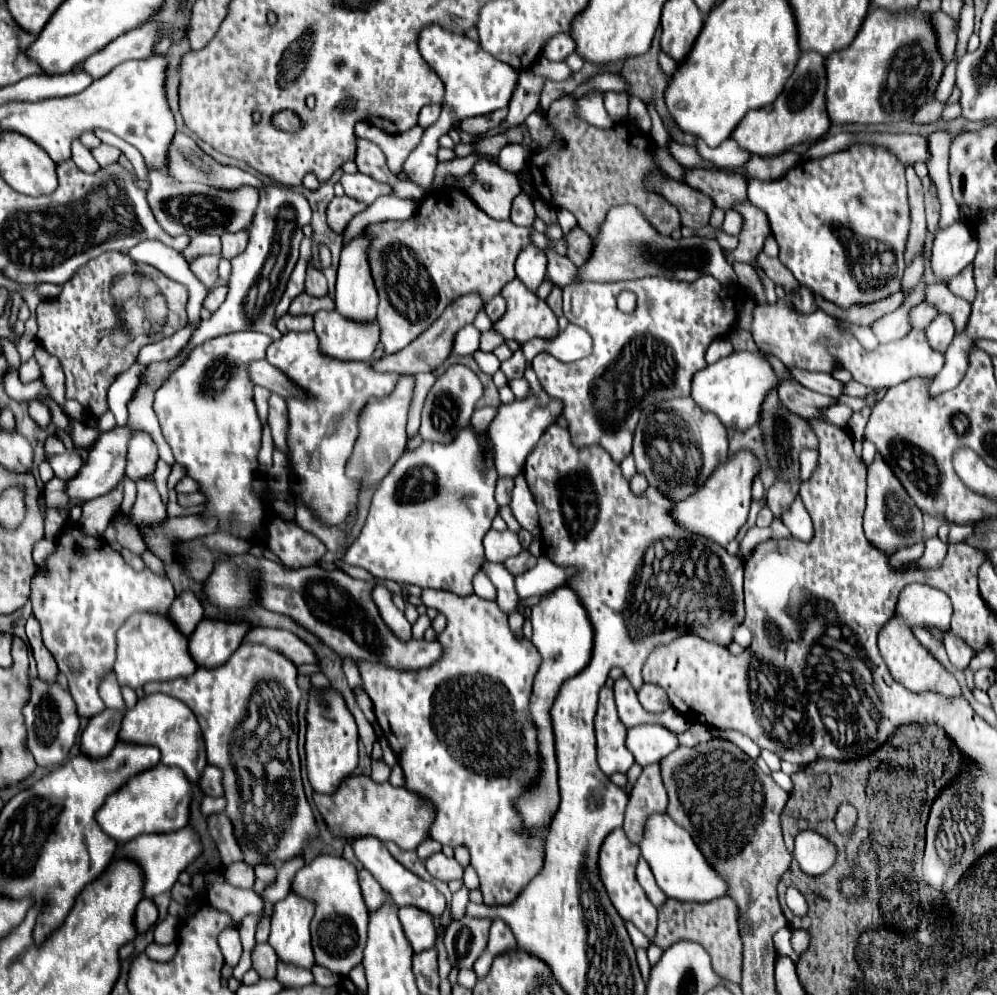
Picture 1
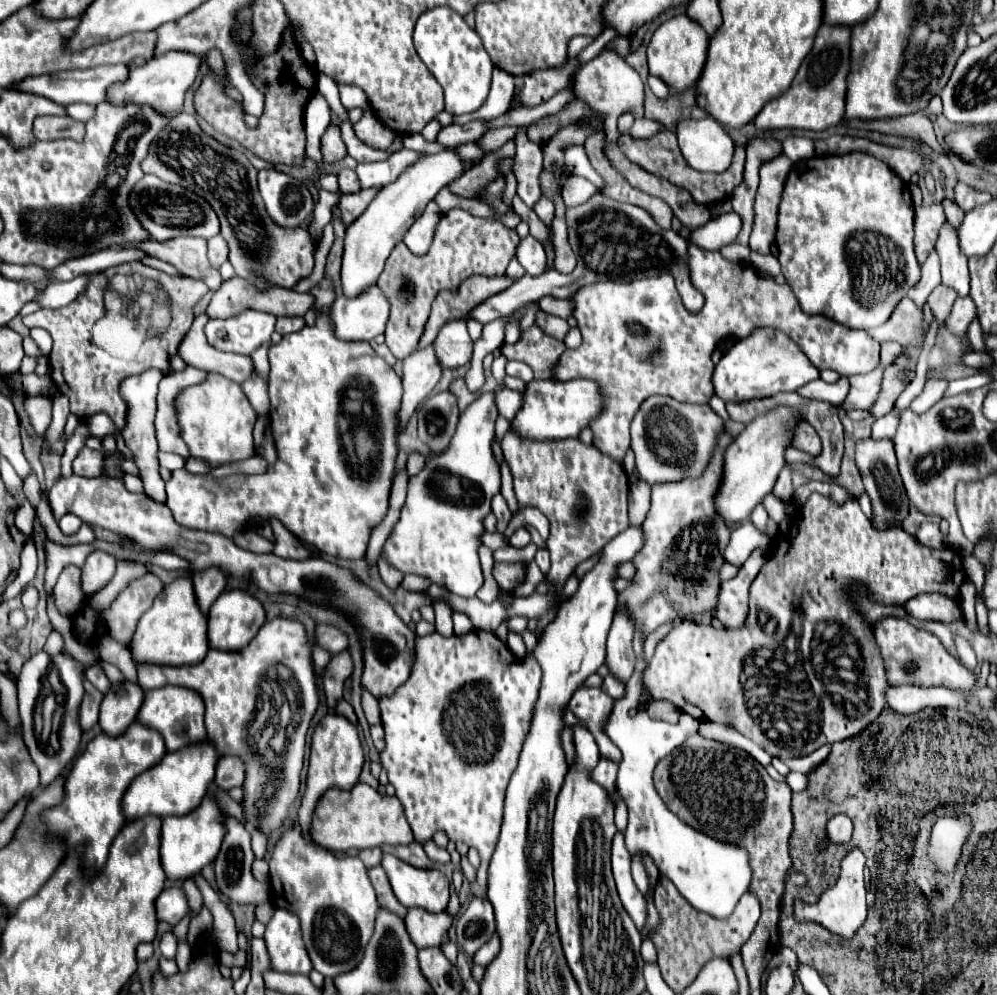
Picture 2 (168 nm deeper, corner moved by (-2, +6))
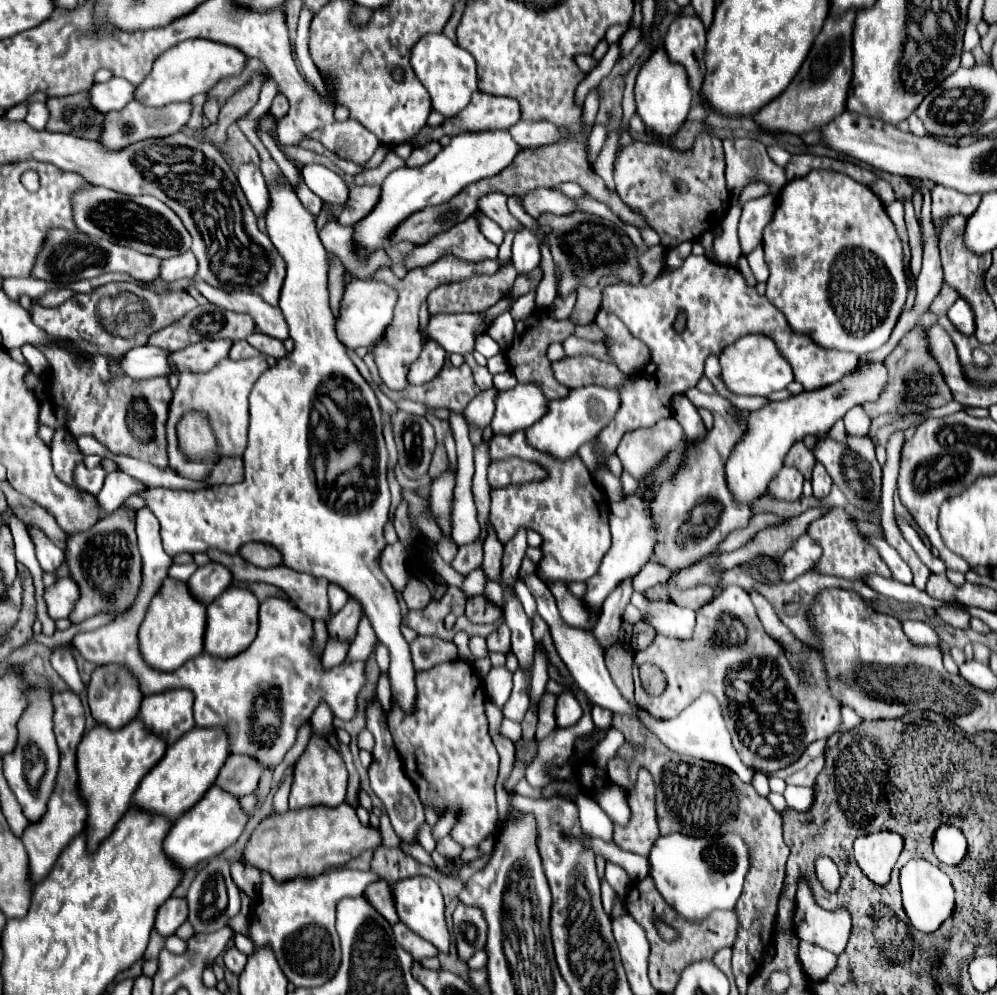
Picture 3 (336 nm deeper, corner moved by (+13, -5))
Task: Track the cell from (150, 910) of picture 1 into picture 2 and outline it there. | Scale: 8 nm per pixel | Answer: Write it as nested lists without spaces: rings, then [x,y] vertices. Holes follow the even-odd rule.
[[[177,887],[165,889],[157,897],[155,907],[157,907],[157,919],[167,921],[171,927],[175,923],[179,923],[187,915],[187,911],[189,911],[189,905],[187,905],[187,899],[183,895],[183,889],[177,889]]]

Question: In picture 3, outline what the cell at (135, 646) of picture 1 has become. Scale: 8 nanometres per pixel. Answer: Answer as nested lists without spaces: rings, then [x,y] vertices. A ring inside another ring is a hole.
[[[166,578],[158,594],[152,598],[146,610],[146,618],[140,626],[138,632],[140,650],[144,660],[152,668],[172,672],[190,658],[204,652],[204,632],[206,632],[206,604],[192,594],[186,582]]]

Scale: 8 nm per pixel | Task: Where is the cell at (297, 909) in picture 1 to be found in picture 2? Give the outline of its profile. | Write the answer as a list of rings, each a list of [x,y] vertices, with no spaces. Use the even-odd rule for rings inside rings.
[[[277,909],[267,923],[263,939],[271,955],[273,971],[309,975],[313,965],[307,957],[299,917],[295,917],[295,913],[287,913],[287,909]]]

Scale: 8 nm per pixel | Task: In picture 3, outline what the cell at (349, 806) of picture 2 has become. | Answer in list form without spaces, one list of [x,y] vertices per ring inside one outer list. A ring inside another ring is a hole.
[[[344,802],[336,808],[316,806],[288,810],[284,814],[272,812],[252,832],[244,848],[242,862],[254,866],[260,872],[268,872],[276,882],[284,882],[296,876],[318,876],[326,868],[342,866],[348,860],[360,856],[364,850],[376,848],[380,844],[380,832],[370,826],[362,826],[356,810]]]

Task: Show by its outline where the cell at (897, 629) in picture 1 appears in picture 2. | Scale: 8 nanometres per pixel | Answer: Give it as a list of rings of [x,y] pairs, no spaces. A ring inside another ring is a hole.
[[[883,617],[873,625],[873,631],[885,661],[887,679],[893,687],[895,685],[919,685],[919,687],[945,685],[951,689],[961,687],[967,691],[975,685],[975,675],[967,667],[963,667],[955,657],[951,657],[935,635],[917,629],[905,619]]]

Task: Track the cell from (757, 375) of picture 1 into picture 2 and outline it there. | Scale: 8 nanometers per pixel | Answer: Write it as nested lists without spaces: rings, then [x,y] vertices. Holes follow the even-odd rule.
[[[757,329],[745,339],[739,339],[715,365],[713,387],[723,401],[751,401],[773,397],[783,391],[797,391],[809,381],[819,379],[819,369],[807,359],[795,341],[773,329]]]

